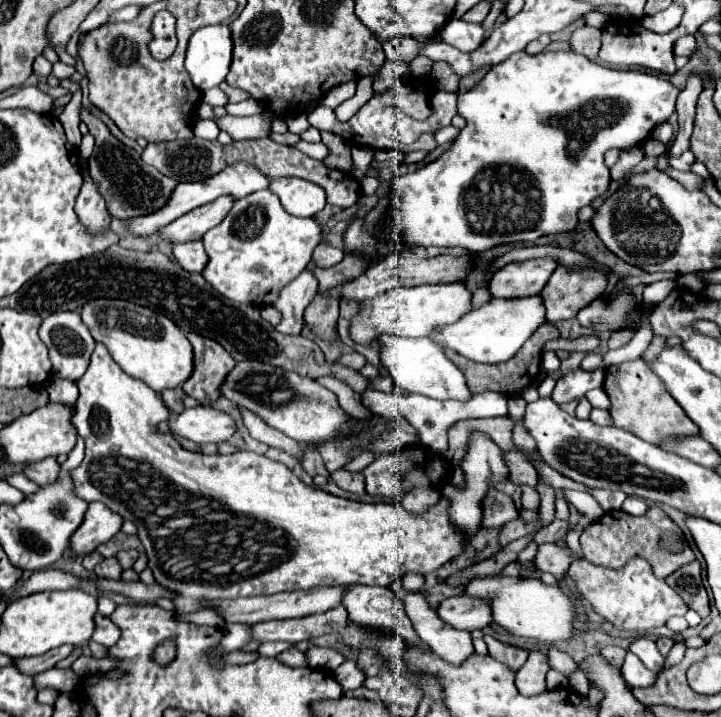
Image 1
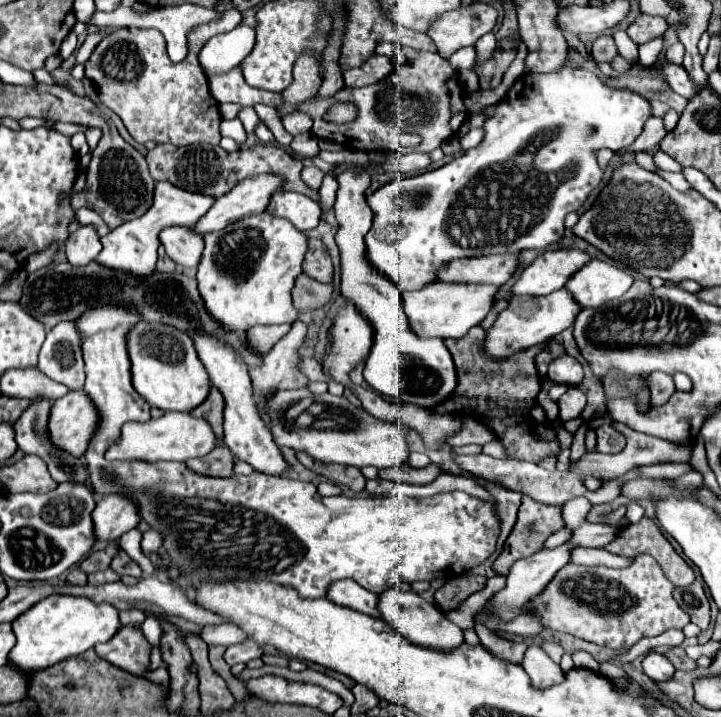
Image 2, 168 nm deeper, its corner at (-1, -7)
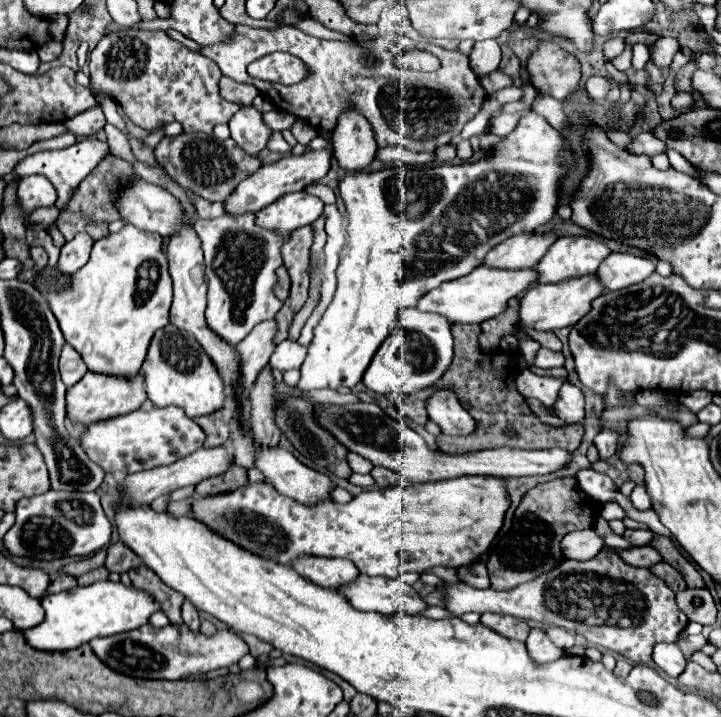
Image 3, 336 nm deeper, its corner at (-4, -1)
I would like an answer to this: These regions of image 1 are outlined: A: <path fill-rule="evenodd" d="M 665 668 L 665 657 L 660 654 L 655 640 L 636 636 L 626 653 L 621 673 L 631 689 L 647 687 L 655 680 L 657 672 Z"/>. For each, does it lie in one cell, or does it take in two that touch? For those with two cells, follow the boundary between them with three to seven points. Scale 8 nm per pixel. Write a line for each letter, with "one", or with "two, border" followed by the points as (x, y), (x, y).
A: two, border (629, 652), (631, 651), (655, 674)

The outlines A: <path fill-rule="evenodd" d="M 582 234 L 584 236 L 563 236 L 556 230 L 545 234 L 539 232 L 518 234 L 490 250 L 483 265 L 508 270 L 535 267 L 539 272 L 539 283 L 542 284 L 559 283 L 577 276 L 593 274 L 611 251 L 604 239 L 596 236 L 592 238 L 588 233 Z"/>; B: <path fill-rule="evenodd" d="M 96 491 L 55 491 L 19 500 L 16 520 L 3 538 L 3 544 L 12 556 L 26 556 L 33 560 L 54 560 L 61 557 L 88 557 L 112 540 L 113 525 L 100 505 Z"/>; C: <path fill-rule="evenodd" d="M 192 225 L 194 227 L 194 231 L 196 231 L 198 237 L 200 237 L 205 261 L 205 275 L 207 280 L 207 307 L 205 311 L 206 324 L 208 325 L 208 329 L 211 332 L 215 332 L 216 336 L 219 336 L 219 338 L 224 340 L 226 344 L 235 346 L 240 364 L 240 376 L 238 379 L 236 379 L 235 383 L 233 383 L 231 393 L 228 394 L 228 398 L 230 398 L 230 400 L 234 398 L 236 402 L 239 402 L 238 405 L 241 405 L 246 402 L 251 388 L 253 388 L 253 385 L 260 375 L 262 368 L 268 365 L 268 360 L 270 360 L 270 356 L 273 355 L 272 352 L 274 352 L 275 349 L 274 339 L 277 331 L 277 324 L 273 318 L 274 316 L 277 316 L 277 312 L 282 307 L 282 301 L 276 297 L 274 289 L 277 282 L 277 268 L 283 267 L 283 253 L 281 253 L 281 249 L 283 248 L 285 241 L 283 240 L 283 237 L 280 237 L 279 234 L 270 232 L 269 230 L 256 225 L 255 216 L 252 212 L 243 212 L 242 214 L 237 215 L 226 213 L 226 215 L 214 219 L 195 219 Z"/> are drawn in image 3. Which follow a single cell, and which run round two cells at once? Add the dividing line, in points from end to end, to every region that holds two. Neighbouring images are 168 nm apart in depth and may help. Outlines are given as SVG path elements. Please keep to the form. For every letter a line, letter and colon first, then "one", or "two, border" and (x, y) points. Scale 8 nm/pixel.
A: two, border (560, 235), (547, 251), (535, 266)
B: one
C: two, border (272, 320), (260, 321), (236, 347)

